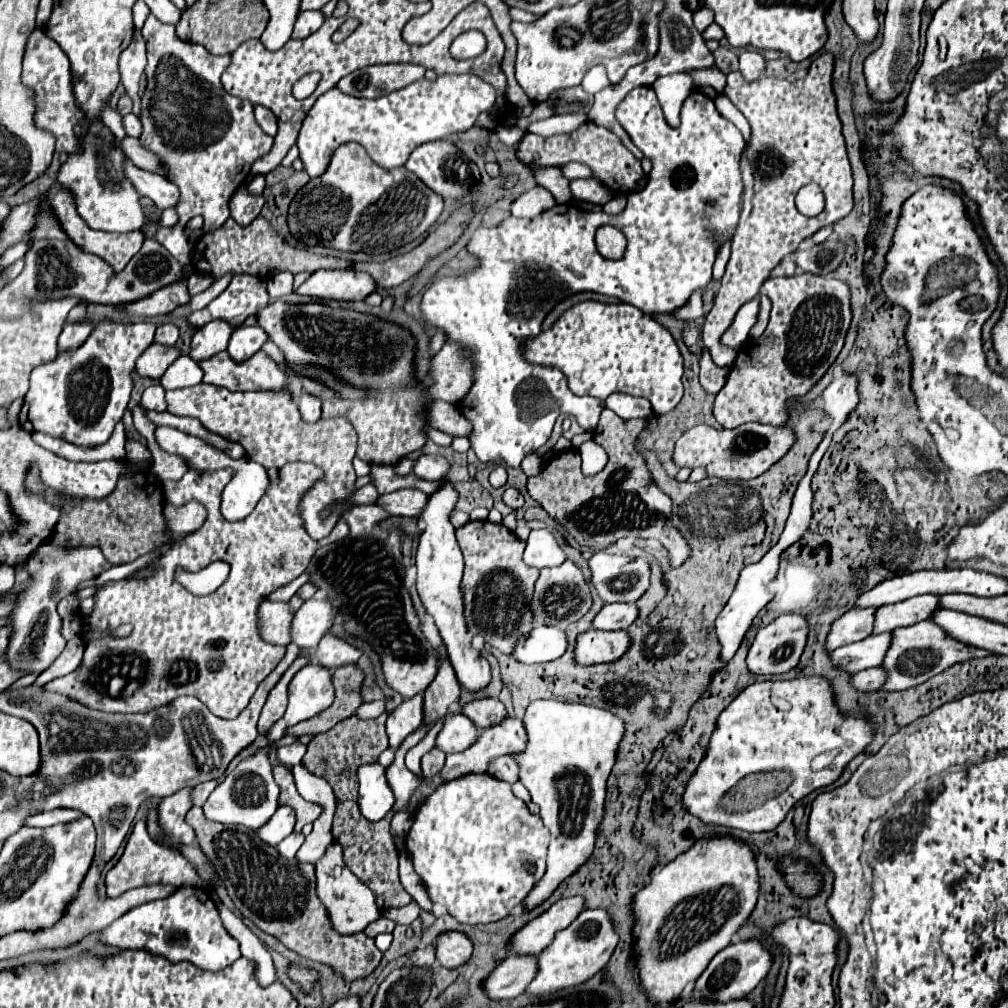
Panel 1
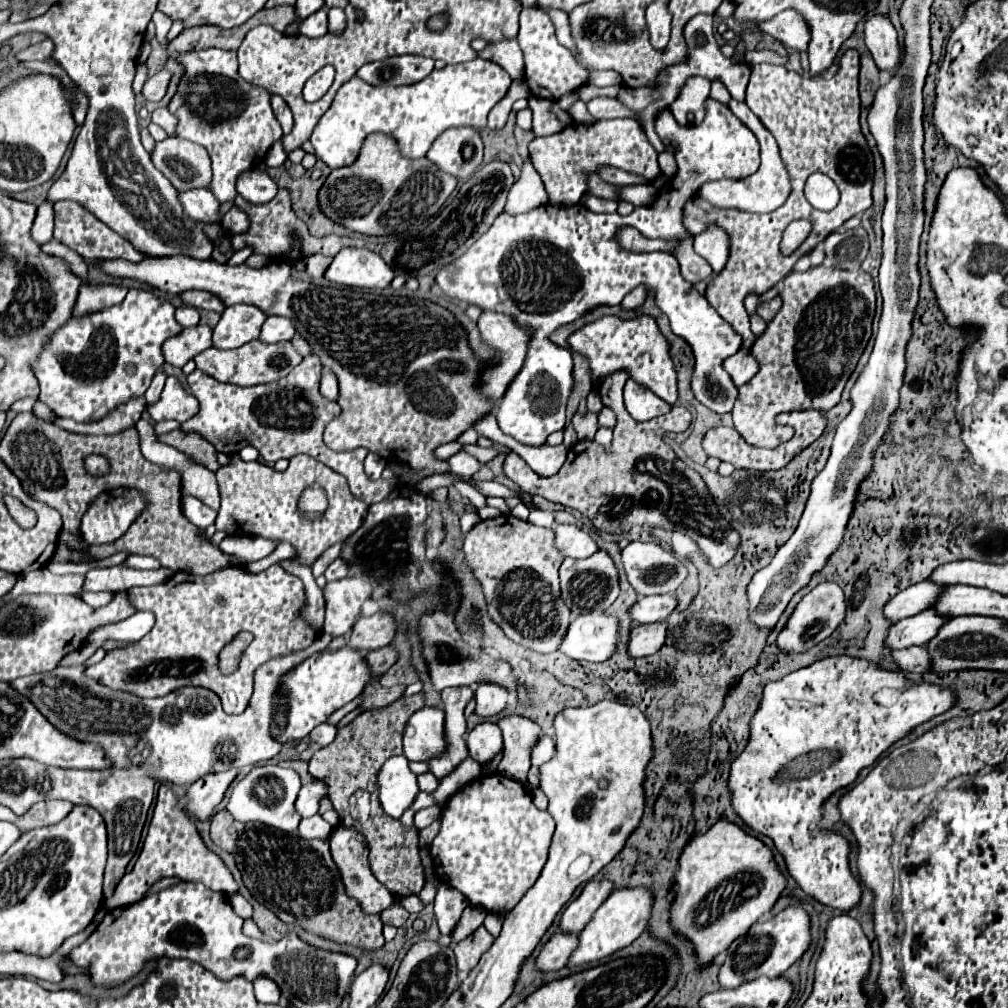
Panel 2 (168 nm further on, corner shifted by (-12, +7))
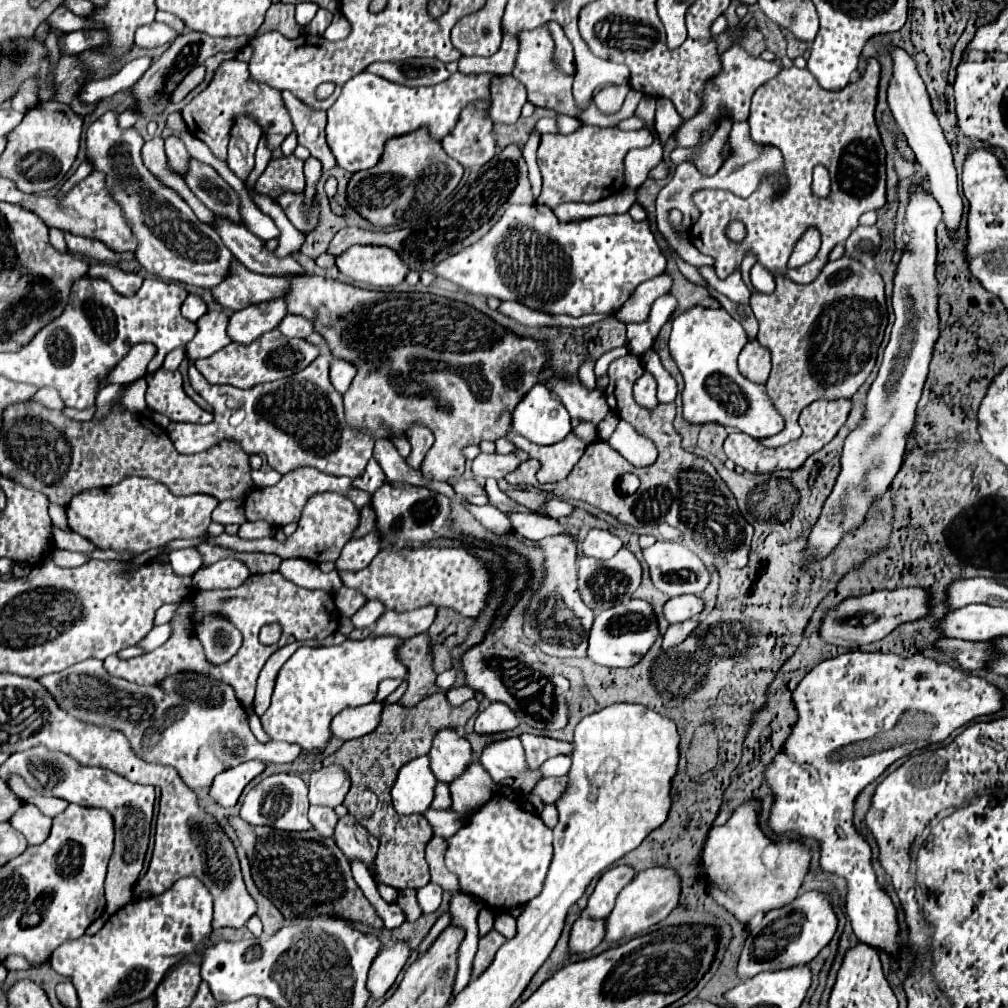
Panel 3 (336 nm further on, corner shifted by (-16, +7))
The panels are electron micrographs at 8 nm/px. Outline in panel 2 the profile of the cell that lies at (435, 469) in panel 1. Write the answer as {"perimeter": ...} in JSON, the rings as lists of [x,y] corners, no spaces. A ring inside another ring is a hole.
{"perimeter":[[[458,452],[458,454],[450,456],[446,462],[448,462],[448,466],[450,466],[452,472],[462,474],[462,476],[472,476],[480,468],[480,462],[474,456],[466,454],[466,452]]]}

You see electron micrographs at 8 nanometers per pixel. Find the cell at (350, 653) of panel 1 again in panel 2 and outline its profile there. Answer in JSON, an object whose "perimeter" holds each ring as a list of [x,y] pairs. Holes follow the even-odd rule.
{"perimeter":[[[378,612],[368,618],[362,616],[352,626],[346,646],[366,654],[370,650],[388,646],[394,638],[394,632],[396,632],[396,622],[388,612]]]}

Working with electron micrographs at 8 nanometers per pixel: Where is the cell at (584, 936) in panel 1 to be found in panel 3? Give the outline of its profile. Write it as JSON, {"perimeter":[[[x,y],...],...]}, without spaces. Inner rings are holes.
{"perimeter":[[[656,866],[636,874],[636,880],[632,880],[620,892],[612,914],[606,918],[606,940],[624,942],[648,932],[654,924],[664,920],[678,906],[678,894],[680,894],[680,876],[672,868]]]}

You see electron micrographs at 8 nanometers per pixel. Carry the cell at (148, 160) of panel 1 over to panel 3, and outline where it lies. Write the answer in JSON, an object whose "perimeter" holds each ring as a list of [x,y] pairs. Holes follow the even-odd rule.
{"perimeter":[[[192,160],[186,184],[212,212],[220,212],[220,216],[228,216],[230,220],[236,220],[236,224],[244,224],[240,216],[240,196],[212,166]]]}

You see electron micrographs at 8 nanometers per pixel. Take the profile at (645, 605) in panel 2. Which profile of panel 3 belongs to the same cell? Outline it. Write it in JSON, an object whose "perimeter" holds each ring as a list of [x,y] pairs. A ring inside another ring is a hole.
{"perimeter":[[[676,596],[664,604],[664,616],[670,624],[678,624],[698,616],[704,610],[704,600],[700,596]]]}

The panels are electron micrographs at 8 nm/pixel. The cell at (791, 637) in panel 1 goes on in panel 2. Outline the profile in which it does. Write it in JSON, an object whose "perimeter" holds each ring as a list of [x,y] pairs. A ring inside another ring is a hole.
{"perimeter":[[[822,582],[814,586],[794,608],[790,614],[786,626],[780,630],[776,638],[776,646],[782,648],[782,652],[806,652],[814,648],[818,642],[828,638],[844,620],[844,592],[834,582]]]}

